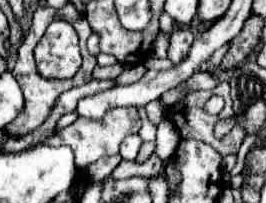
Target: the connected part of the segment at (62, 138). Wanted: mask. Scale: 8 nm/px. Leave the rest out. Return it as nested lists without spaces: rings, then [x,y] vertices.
[[[115,107],[115,109],[109,109],[105,113],[103,119],[99,121],[93,121],[93,119],[85,119],[85,117],[79,117],[75,123],[71,123],[69,127],[53,133],[51,137],[45,139],[47,145],[67,145],[73,149],[75,153],[75,165],[77,169],[85,169],[87,165],[95,163],[99,157],[103,155],[117,155],[119,153],[119,145],[121,141],[131,135],[131,133],[137,133],[141,127],[141,119],[137,115],[137,109],[129,109],[129,107]]]

